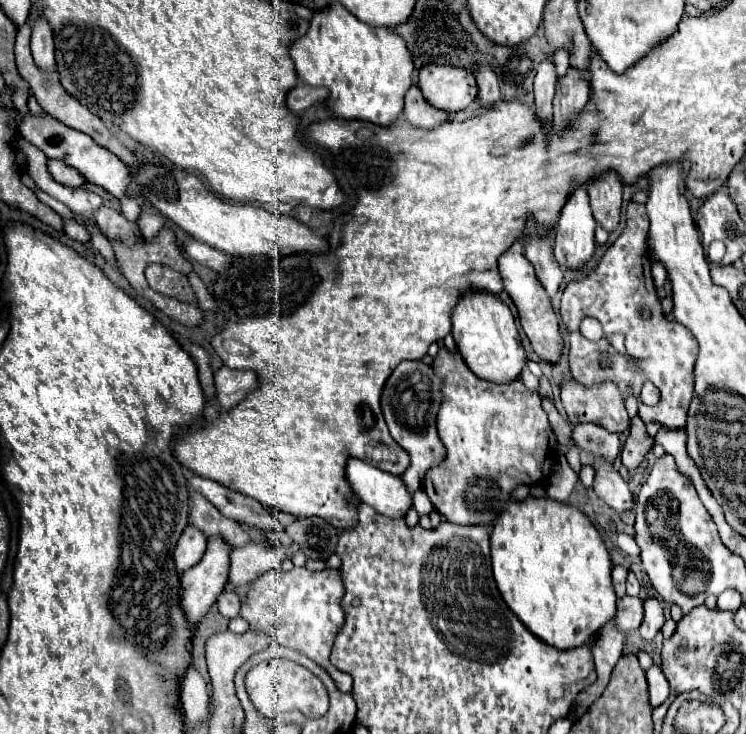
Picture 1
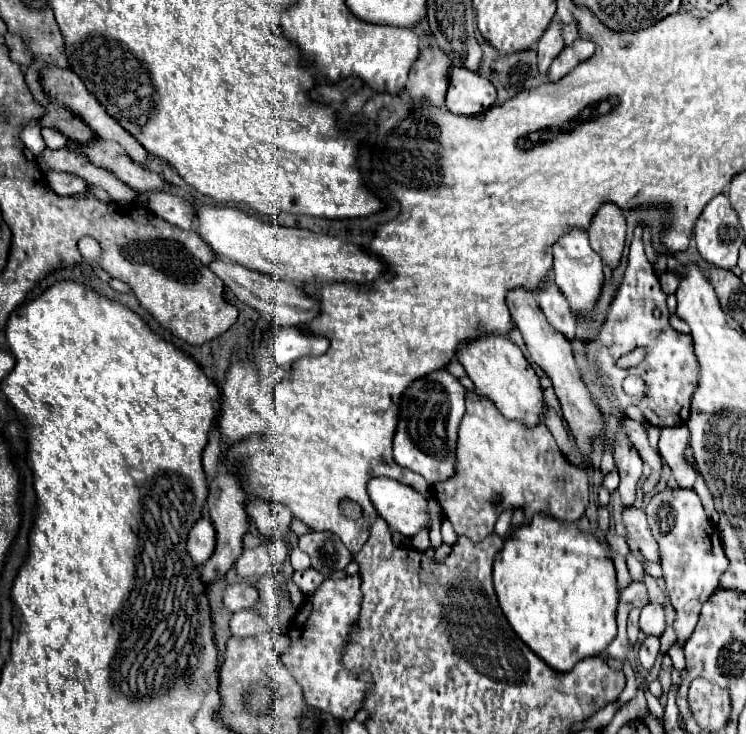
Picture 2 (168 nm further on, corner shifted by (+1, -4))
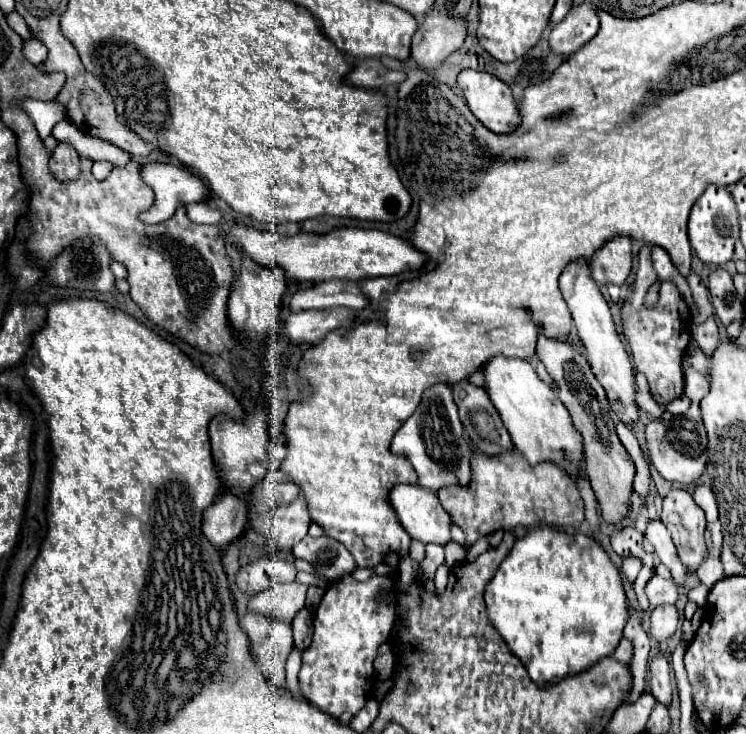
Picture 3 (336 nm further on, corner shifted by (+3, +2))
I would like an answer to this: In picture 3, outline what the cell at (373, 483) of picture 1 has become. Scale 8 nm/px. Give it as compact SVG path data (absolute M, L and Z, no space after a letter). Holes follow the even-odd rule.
M399 484L391 490L389 494L389 500L391 500L391 506L393 510L397 512L403 528L407 530L407 534L413 538L413 540L419 540L423 544L439 544L439 546L445 546L447 542L451 542L451 516L445 512L445 508L441 506L439 498L435 492L431 490L425 490L423 486L419 484Z

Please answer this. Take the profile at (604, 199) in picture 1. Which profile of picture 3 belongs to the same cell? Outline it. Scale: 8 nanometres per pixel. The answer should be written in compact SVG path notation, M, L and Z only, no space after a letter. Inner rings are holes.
M617 236L595 252L591 272L597 284L625 284L633 266L631 240Z

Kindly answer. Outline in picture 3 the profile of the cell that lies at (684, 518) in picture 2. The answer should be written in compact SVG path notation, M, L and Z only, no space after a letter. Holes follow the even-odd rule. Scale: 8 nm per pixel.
M673 488L663 498L661 522L673 534L681 562L687 566L689 574L693 574L707 556L703 542L705 512L695 504L687 490Z

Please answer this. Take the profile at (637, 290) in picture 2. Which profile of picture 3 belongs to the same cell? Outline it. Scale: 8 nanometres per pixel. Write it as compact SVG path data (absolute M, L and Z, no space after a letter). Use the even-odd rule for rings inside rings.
M651 246L641 248L639 270L637 270L633 294L631 294L631 300L621 308L621 312L625 318L623 326L625 326L625 336L627 336L627 344L631 350L631 360L635 364L635 370L639 370L647 376L653 398L661 404L669 404L683 392L681 358L683 358L687 342L689 342L691 312L689 312L687 302L679 294L677 286L671 280L661 280L657 276L657 272L653 268L653 260L651 260ZM653 284L659 284L659 300L655 302L655 306L647 308L645 294Z

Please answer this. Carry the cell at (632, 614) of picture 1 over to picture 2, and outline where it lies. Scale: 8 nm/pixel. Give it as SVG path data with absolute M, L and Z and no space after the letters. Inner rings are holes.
M647 604L641 610L641 618L639 618L639 632L643 634L655 634L661 636L665 630L665 616L663 616L663 608L659 604Z

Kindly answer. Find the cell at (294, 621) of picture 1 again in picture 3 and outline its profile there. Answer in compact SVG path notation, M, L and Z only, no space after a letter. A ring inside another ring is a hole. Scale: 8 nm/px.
M345 576L327 588L313 616L315 634L313 644L303 652L299 688L313 706L333 718L339 718L343 712L357 714L371 696L375 684L373 660L377 648L389 640L393 630L393 606L389 606L389 602L375 602L385 582L387 578L383 576L373 576L367 582Z

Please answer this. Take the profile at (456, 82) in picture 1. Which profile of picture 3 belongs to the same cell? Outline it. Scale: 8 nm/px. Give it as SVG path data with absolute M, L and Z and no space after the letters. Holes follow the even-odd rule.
M463 70L459 76L459 88L469 108L473 110L473 116L483 126L489 126L489 130L499 132L499 134L509 134L521 124L519 102L513 98L511 88L505 82L501 82L497 76L487 74L487 72L477 72L477 70Z

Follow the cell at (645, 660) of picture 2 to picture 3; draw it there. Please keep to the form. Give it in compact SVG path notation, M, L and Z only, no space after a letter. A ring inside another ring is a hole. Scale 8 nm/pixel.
M663 654L653 658L649 664L649 684L651 684L651 694L663 706L669 708L673 698L673 684L671 684L671 666Z

